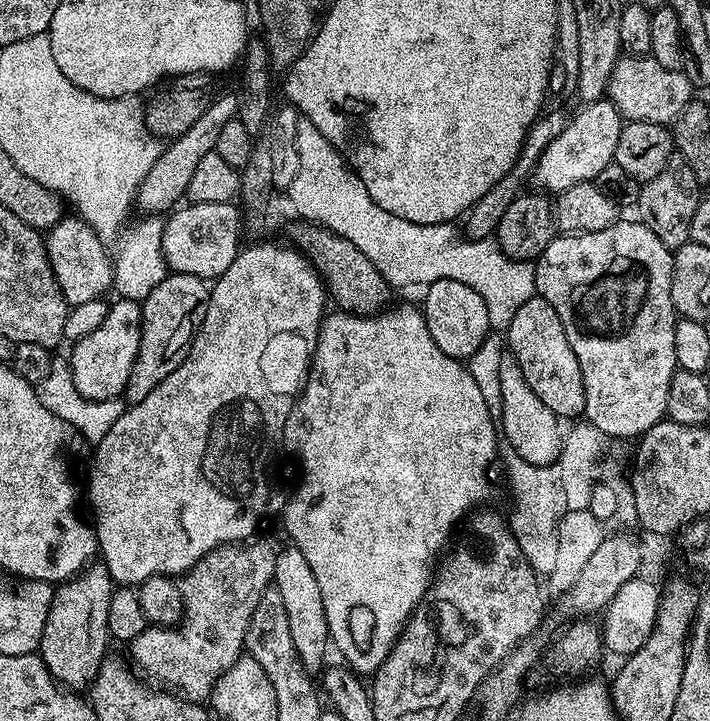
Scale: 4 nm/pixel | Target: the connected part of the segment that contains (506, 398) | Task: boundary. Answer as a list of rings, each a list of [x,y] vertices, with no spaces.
[[[504,354],[501,358],[499,379],[502,388],[500,420],[503,439],[514,446],[514,450],[522,454],[526,462],[539,468],[555,465],[560,459],[561,421],[542,403],[542,398],[538,398],[538,394],[530,390],[530,382],[526,382],[518,362],[511,354]]]

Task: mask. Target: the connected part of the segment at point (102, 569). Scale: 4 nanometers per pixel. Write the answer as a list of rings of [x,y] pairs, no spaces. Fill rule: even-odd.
[[[103,562],[89,563],[53,591],[50,614],[46,614],[38,655],[56,683],[65,689],[91,689],[100,667],[109,655],[106,613],[110,611],[113,591],[113,578]]]

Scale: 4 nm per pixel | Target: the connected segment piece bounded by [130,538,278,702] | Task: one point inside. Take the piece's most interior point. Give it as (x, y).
(220, 591)

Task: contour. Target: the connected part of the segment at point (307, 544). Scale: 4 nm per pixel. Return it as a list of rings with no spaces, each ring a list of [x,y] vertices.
[[[392,306],[374,316],[356,316],[343,310],[333,313],[333,316],[332,313],[325,315],[324,323],[320,326],[320,340],[312,355],[312,363],[308,365],[308,381],[304,383],[300,398],[288,416],[287,431],[290,436],[292,432],[292,444],[296,447],[296,456],[300,459],[304,477],[293,490],[292,497],[284,508],[284,528],[292,539],[289,541],[300,551],[302,558],[310,562],[310,570],[318,582],[318,590],[322,590],[322,610],[326,610],[329,641],[334,645],[335,651],[337,648],[344,655],[343,663],[347,667],[361,677],[368,678],[379,670],[392,653],[408,619],[427,597],[434,579],[432,563],[440,551],[443,553],[449,547],[448,539],[452,536],[452,527],[460,519],[463,521],[473,510],[479,509],[483,505],[480,503],[491,494],[488,471],[491,470],[492,463],[495,465],[498,460],[498,424],[490,414],[468,367],[438,350],[438,342],[430,338],[424,313],[419,307]]]

